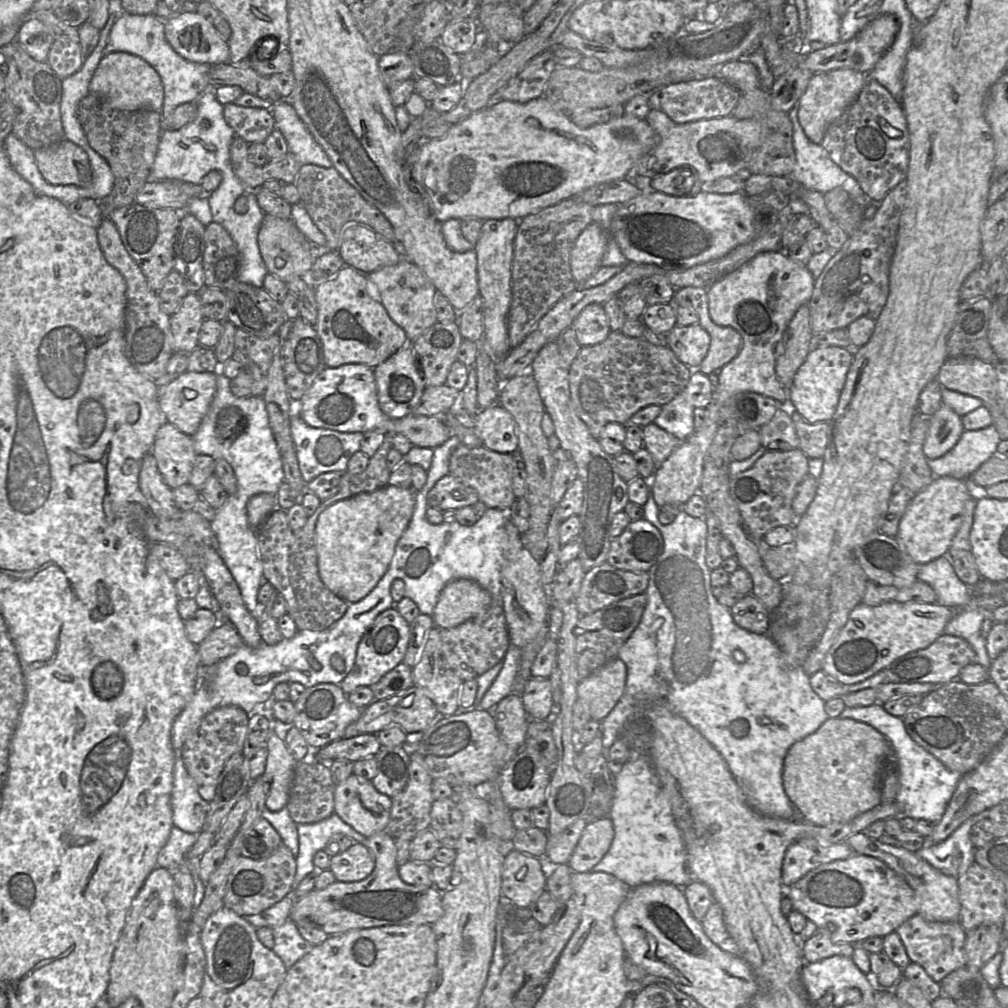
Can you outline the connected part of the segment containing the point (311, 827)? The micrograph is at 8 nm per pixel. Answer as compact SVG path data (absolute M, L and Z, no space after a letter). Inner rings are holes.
M336 813L328 818L311 824L296 824L298 829L299 852L296 858L296 874L292 884L291 893L299 883L313 870L313 858L319 850L326 847L330 838L336 834L343 834L354 842L366 846L367 838L345 823Z

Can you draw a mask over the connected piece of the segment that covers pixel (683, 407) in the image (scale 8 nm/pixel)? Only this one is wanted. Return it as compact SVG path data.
M683 390L673 400L662 406L663 414L658 419L658 426L680 440L686 440L694 433L694 409L686 399Z

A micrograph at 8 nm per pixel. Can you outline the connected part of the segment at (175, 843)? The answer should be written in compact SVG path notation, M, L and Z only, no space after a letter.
M173 826L169 838L160 850L157 865L168 869L170 872L188 872L195 883L193 901L194 910L197 909L205 894L206 884L200 879L197 870L197 861L187 859L187 853L198 839L198 834L192 834Z

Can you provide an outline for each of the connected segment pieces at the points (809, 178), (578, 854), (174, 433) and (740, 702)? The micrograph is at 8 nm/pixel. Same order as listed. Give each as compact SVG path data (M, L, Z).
M796 103L788 113L793 125L793 146L795 151L795 167L791 176L806 188L828 193L835 188L846 190L851 197L865 210L873 203L879 203L871 199L860 187L857 180L850 174L843 171L830 157L827 151L820 145L812 142L805 135L798 120L798 103Z
M609 816L590 819L567 863L573 872L590 872L609 851L614 838L614 826Z
M164 421L156 433L151 452L165 483L171 489L189 484L197 456L192 436Z
M653 494L648 496L648 500L643 507L644 518L660 531L664 541L664 549L657 562L648 571L649 581L645 592L647 603L640 623L628 640L621 646L617 654L617 658L622 660L627 666L627 679L622 697L614 709L601 721L603 749L608 750L629 724L636 719L641 720L651 708L666 707L674 714L684 718L721 754L736 783L742 790L748 805L753 810L768 817L793 819L796 817L796 810L783 787L782 772L784 758L794 743L816 732L828 720L829 716L825 711L825 702L813 691L810 684L810 676L806 674L802 667L798 666L789 669L787 666L787 656L784 655L779 646L768 634L755 634L739 627L733 620L731 609L721 605L714 597L710 582L711 570L706 564L708 527L705 518L695 518L682 511L671 524L662 525L658 518L660 507L657 505Z

